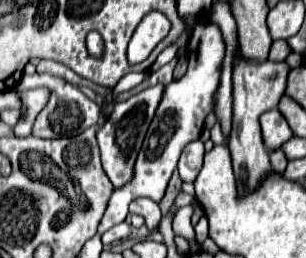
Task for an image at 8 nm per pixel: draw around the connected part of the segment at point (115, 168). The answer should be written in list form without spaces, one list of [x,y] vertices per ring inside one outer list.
[[[155,84],[155,86],[149,86],[149,88],[133,94],[125,102],[117,102],[113,106],[113,112],[109,114],[107,122],[97,130],[99,132],[97,144],[101,150],[101,166],[113,186],[121,186],[123,182],[127,182],[127,178],[131,178],[131,166],[135,164],[135,154],[139,152],[139,146],[143,144],[145,132],[147,132],[147,128],[155,116],[155,110],[161,102],[163,90],[165,90],[163,84]]]

